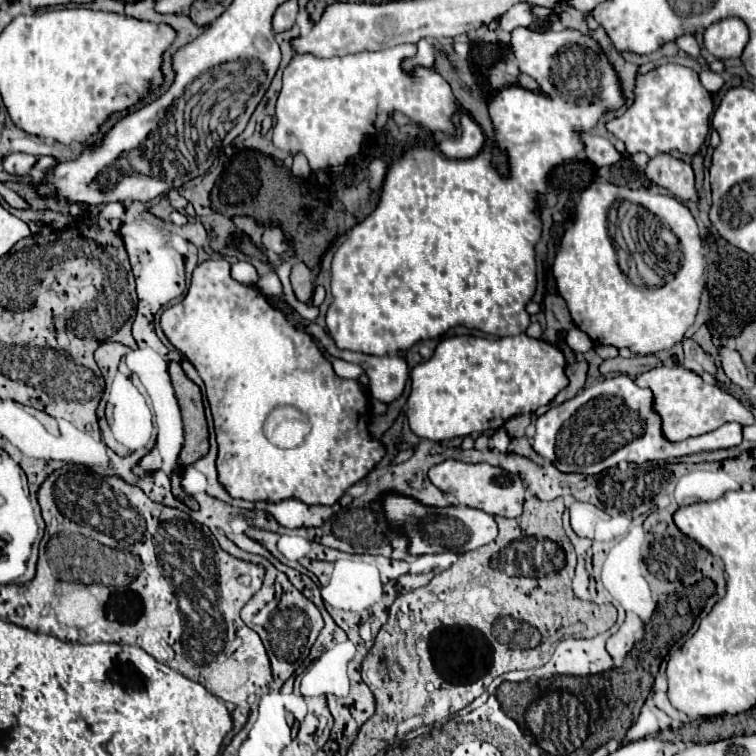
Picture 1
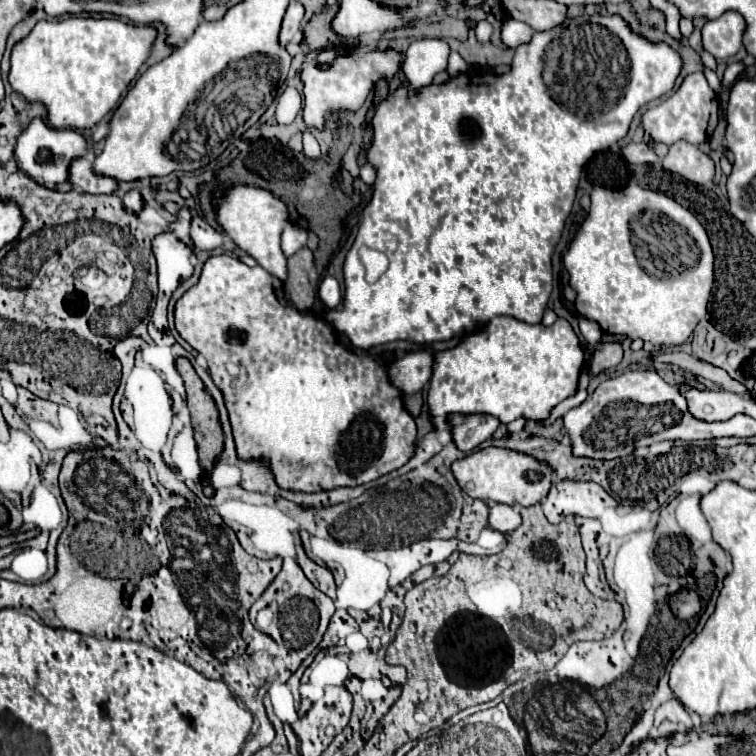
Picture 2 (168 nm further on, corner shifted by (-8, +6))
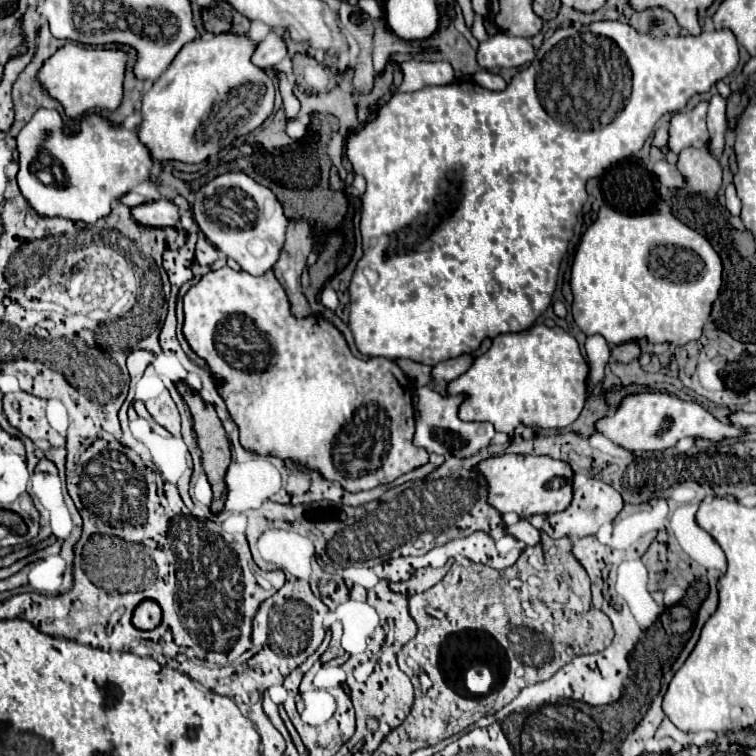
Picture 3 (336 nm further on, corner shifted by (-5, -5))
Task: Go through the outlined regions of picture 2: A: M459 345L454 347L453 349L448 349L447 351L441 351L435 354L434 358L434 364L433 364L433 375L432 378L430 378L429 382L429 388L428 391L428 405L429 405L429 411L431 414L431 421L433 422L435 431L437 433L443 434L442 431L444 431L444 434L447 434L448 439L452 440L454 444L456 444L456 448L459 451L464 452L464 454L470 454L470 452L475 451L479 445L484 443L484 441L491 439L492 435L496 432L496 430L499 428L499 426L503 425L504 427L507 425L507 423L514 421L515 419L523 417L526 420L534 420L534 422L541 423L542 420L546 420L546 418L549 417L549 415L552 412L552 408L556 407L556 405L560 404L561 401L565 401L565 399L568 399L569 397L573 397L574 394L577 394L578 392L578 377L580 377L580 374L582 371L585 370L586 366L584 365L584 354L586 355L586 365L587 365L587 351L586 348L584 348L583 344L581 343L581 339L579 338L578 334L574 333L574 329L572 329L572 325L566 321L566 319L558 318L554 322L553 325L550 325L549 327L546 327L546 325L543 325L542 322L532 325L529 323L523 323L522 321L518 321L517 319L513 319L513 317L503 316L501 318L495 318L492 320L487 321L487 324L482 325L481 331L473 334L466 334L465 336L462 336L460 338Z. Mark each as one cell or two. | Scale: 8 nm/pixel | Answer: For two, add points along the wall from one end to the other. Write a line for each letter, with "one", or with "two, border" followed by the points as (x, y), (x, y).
A: two, border (502, 424), (491, 414), (454, 412), (446, 418), (449, 427), (447, 434)

